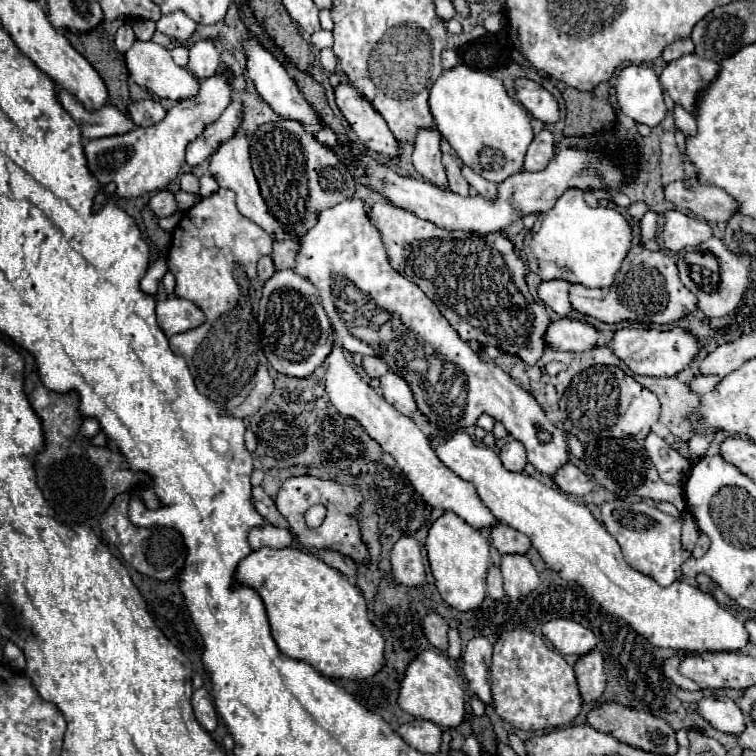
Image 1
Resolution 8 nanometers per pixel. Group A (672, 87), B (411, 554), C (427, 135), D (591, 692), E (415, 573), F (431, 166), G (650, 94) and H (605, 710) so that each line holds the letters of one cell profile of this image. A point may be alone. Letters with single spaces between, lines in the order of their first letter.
A
B E
C F
D
G
H

